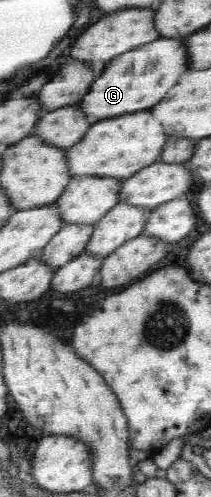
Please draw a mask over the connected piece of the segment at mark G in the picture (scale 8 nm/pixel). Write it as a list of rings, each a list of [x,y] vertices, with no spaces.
[[[162,36],[162,39],[153,44],[115,57],[108,65],[101,68],[98,78],[82,101],[81,107],[84,112],[87,112],[87,117],[97,122],[151,110],[151,107],[155,107],[169,95],[169,91],[189,71],[191,67],[189,53],[186,39],[165,39],[165,36]]]

